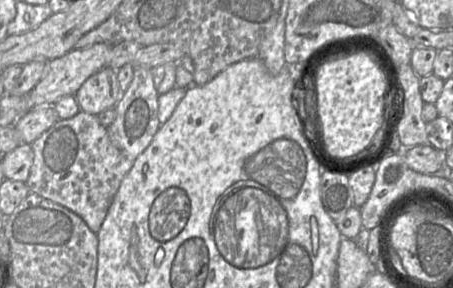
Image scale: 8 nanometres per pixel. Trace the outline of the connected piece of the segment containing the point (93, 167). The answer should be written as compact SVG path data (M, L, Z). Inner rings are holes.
M79 111L69 119L59 119L31 146L34 160L26 181L29 191L71 210L84 220L92 232L98 233L121 181L134 161L112 144L107 128L100 123L97 115L84 111Z

